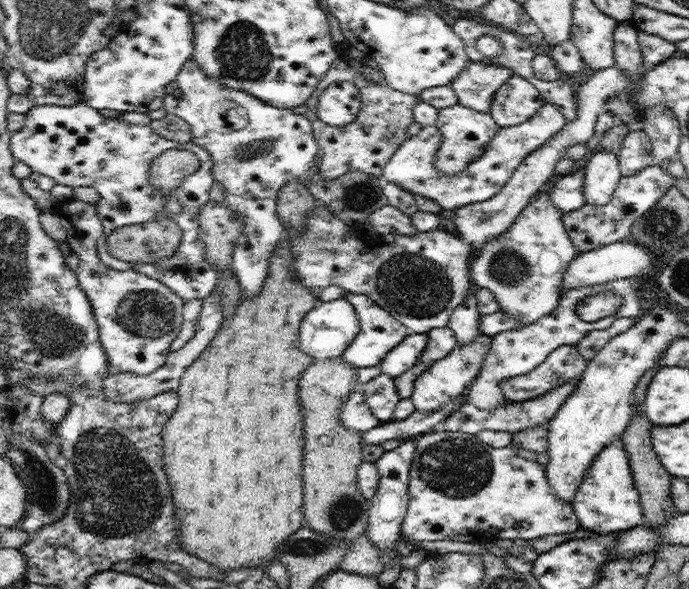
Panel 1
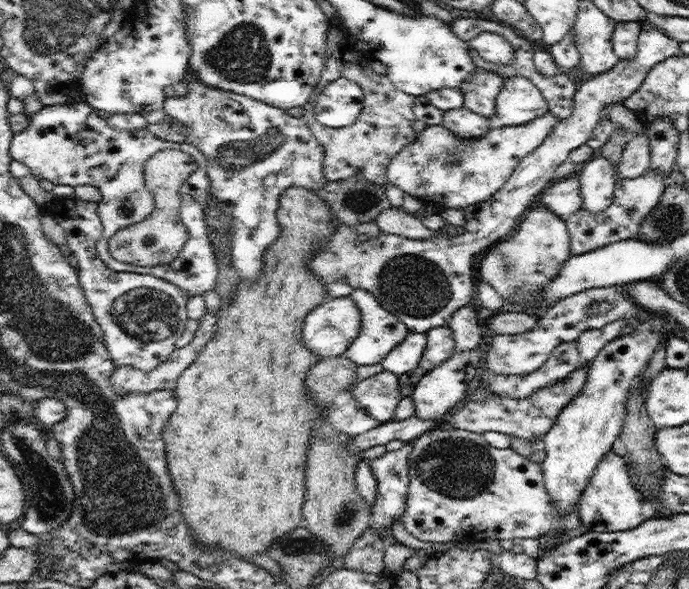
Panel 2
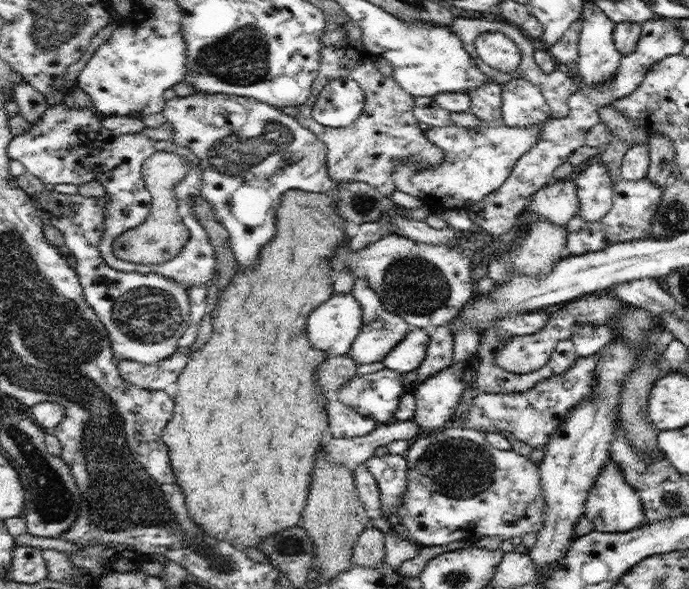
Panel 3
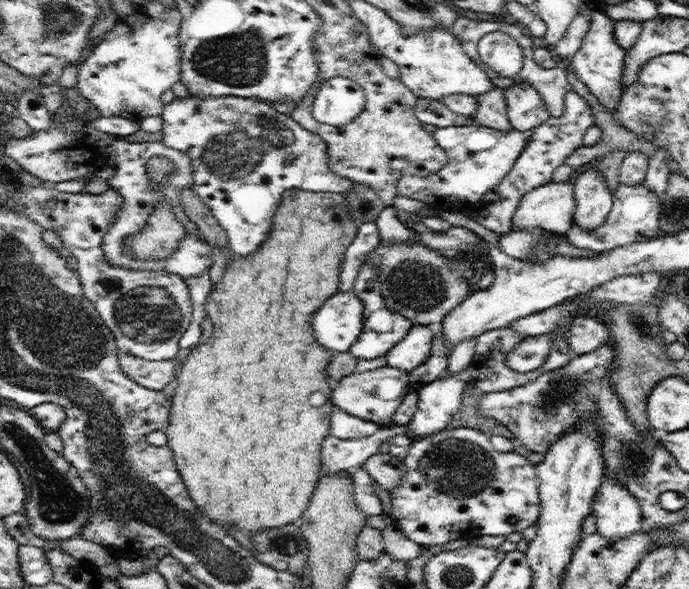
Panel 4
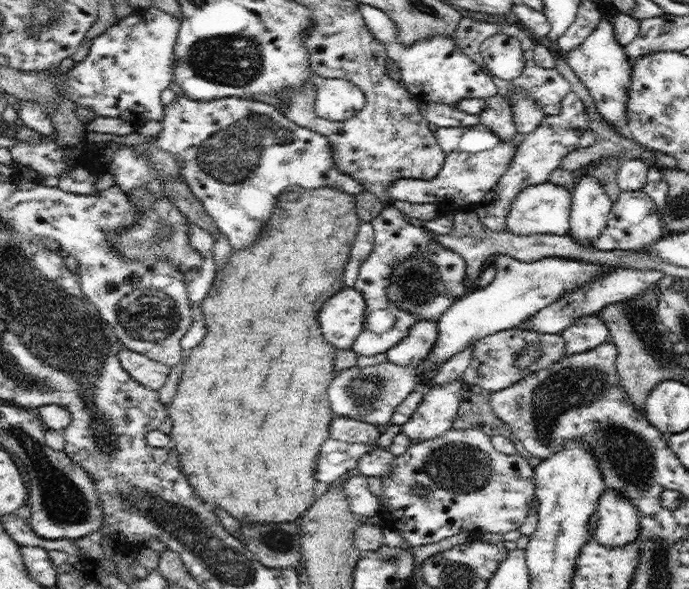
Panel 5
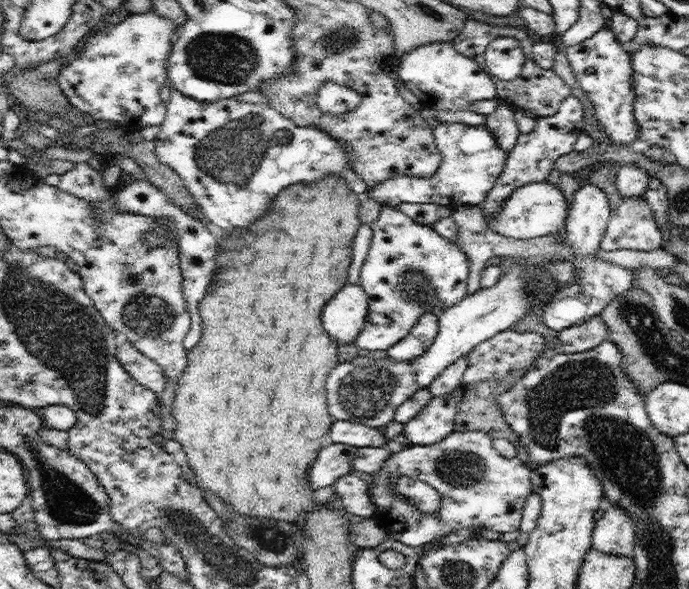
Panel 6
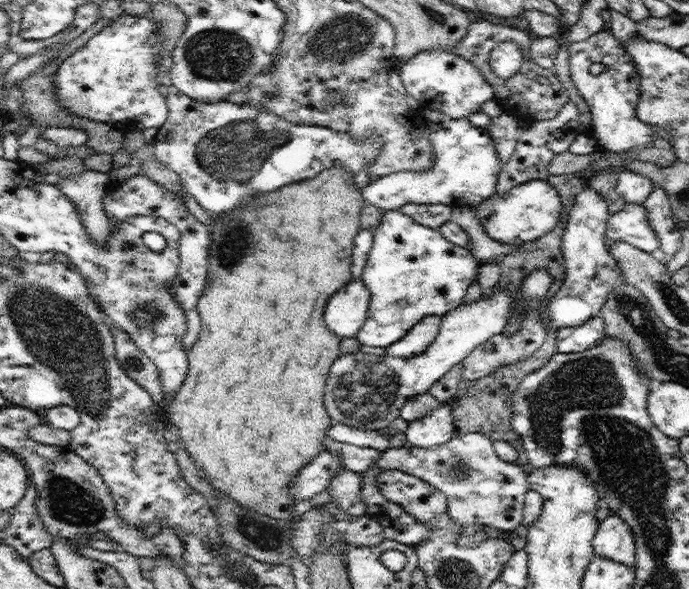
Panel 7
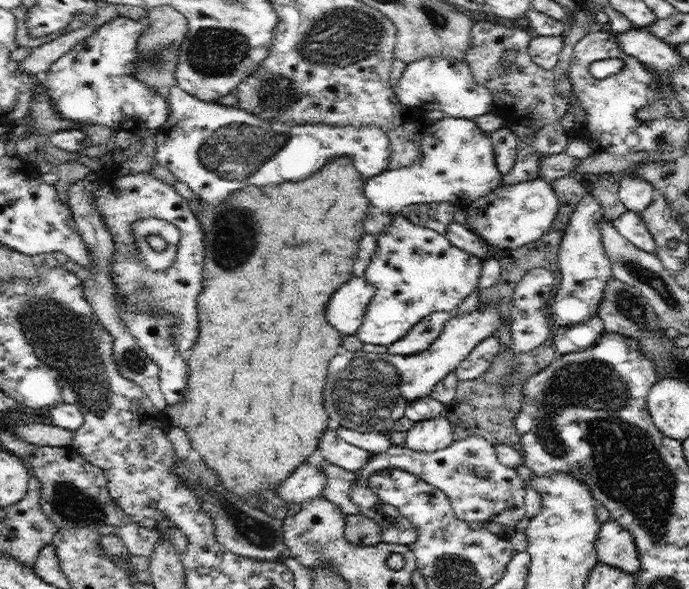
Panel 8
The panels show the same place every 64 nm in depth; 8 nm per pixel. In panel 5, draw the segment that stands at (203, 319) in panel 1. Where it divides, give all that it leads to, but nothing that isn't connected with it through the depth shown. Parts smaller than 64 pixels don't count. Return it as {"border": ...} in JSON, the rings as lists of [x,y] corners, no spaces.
{"border":[[[121,345],[118,352],[120,364],[126,372],[134,378],[136,382],[158,391],[166,382],[166,377],[170,372],[169,366],[161,362],[152,360],[146,355]]]}

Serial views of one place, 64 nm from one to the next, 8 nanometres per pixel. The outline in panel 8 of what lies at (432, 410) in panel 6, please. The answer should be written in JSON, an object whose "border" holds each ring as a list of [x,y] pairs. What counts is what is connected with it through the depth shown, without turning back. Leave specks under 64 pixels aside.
{"border":[[[447,412],[436,418],[428,418],[415,422],[407,431],[405,446],[410,450],[434,452],[444,450],[454,442],[453,426],[450,424]]]}

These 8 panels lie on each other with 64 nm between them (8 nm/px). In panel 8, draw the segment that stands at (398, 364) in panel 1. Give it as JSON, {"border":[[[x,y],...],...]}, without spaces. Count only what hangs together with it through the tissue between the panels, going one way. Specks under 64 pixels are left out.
{"border":[[[442,311],[425,316],[406,336],[388,346],[388,352],[404,356],[421,353],[438,338],[445,324],[455,315],[455,312]]]}

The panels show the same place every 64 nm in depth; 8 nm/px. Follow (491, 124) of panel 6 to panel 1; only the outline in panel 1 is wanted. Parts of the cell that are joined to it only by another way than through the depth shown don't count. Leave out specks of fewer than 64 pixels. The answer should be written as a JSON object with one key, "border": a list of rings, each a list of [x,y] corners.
{"border":[[[471,60],[451,82],[459,103],[466,108],[490,113],[496,91],[513,75],[508,65],[491,64],[490,60]]]}

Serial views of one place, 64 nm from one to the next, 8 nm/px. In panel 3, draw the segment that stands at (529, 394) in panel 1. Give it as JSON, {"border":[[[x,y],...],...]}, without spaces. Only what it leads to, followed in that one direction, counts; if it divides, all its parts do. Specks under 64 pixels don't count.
{"border":[[[495,325],[481,331],[479,349],[474,354],[477,369],[474,386],[478,389],[478,391],[498,394],[526,392],[536,385],[537,382],[545,381],[547,378],[553,377],[554,375],[558,376],[559,374],[565,373],[566,370],[571,368],[573,362],[578,358],[575,353],[572,339],[561,340],[554,347],[548,362],[540,370],[535,370],[534,372],[528,374],[511,373],[494,363],[494,347],[503,346],[503,342],[508,342],[512,337],[512,333],[508,333],[507,330],[496,327]]]}

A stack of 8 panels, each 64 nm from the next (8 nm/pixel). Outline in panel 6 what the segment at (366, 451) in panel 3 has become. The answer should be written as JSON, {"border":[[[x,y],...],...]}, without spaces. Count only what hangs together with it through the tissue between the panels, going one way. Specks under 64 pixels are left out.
{"border":[[[325,441],[307,472],[310,488],[315,491],[333,485],[336,480],[350,472],[351,460],[356,449],[356,446],[342,442]]]}

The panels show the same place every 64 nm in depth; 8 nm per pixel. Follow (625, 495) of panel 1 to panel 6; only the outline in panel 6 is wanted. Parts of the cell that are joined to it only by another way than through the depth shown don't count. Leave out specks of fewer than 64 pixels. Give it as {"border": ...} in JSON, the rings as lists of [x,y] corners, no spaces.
{"border":[[[611,504],[604,516],[595,522],[591,547],[606,554],[633,556],[635,528],[629,514],[618,504]]]}

